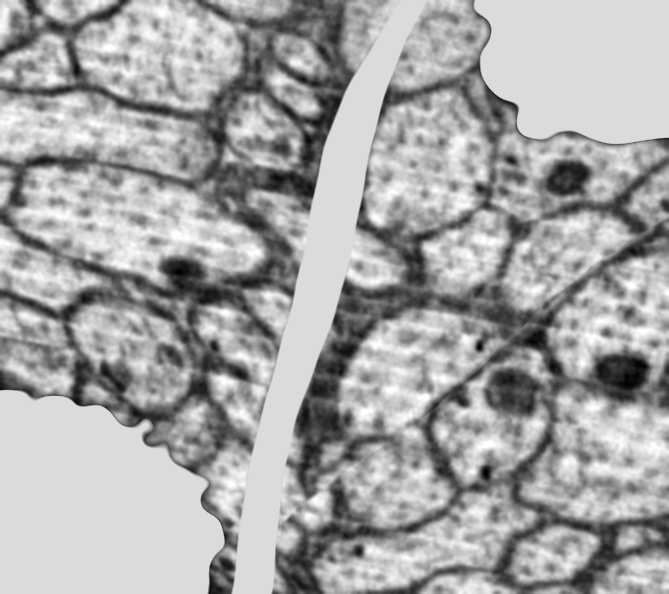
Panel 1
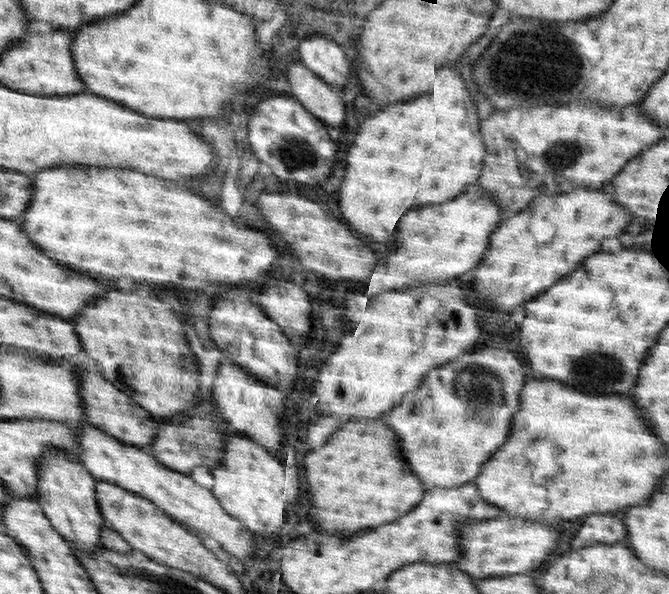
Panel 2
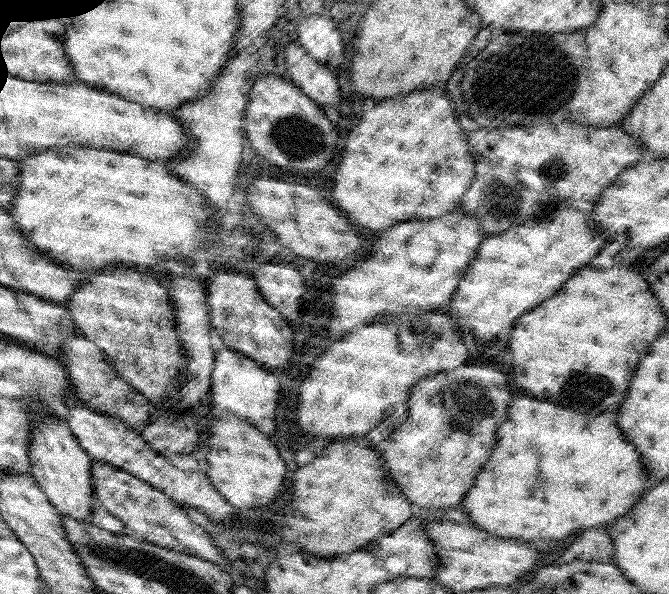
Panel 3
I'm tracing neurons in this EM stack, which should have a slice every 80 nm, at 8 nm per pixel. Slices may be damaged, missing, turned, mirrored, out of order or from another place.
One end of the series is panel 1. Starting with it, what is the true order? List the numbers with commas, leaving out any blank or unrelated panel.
1, 2, 3

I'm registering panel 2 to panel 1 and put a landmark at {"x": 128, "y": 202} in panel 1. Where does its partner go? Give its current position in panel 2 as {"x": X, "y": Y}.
{"x": 160, "y": 213}

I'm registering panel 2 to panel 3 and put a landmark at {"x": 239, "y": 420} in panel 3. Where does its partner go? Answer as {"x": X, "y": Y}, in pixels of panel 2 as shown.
{"x": 236, "y": 433}

